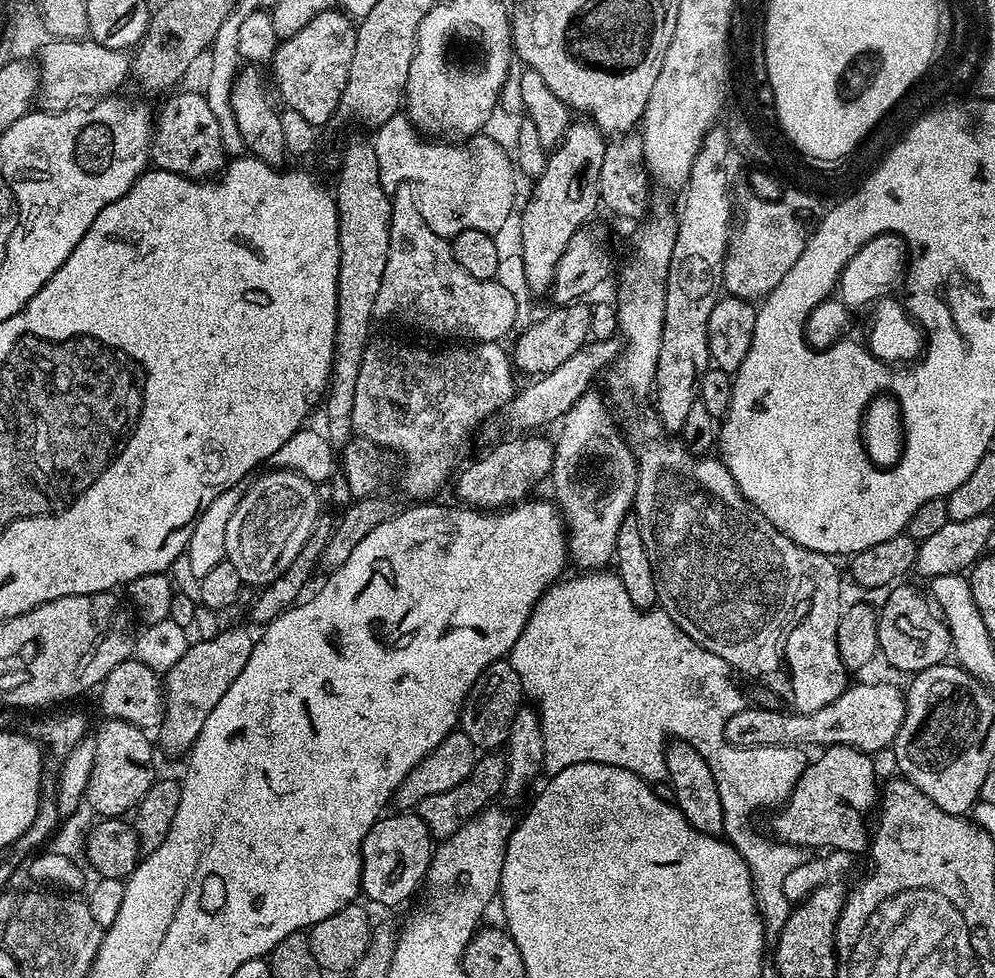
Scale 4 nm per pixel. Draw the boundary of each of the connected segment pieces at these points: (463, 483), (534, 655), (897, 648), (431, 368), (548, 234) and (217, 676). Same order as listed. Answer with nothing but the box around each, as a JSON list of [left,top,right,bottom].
[[456,434,555,510],[510,570,810,938],[876,582,953,674],[353,340,518,502],[520,118,608,293],[158,628,254,753]]

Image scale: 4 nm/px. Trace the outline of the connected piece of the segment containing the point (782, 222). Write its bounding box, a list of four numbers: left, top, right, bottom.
[723,190,812,300]

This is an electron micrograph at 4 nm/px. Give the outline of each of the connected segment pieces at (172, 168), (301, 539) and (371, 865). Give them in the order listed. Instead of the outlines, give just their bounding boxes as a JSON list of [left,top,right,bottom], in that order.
[[151,91,226,180],[226,470,322,586],[360,810,434,904]]

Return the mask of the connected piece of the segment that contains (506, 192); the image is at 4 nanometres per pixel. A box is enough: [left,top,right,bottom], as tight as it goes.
[372,112,518,238]

